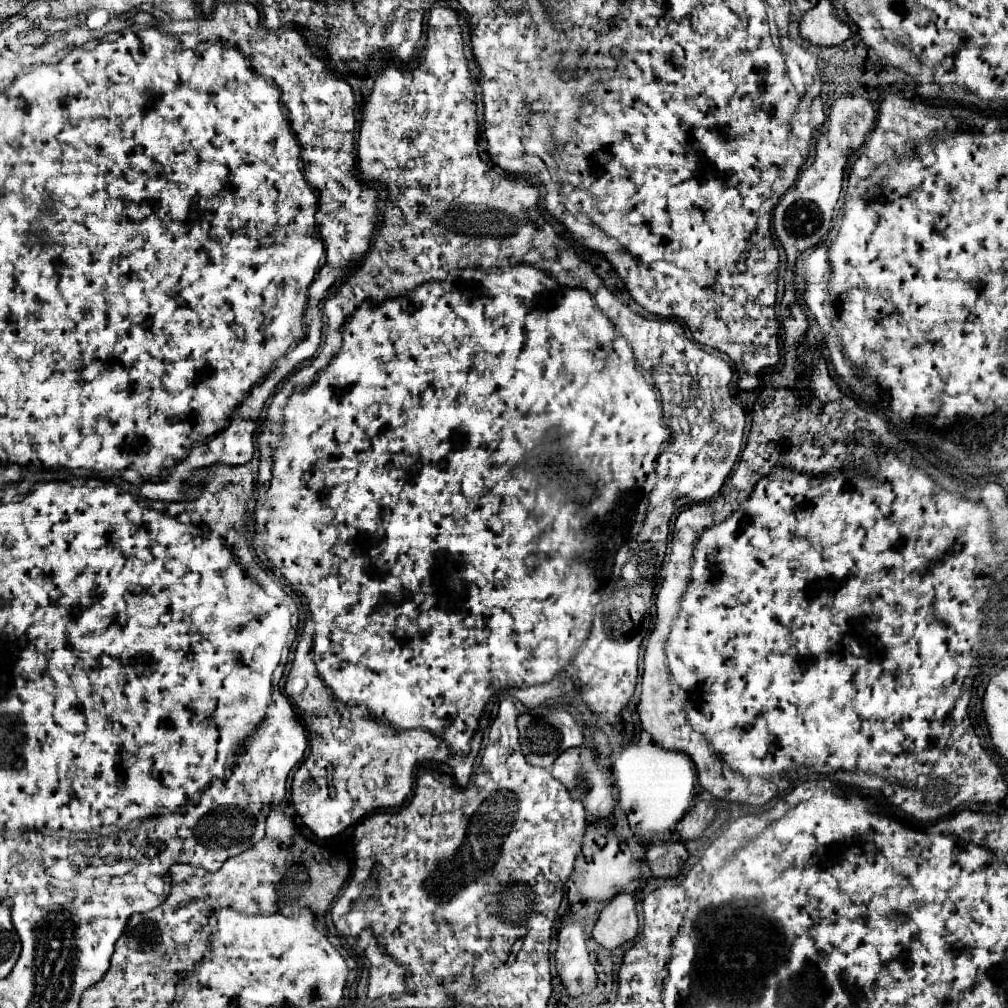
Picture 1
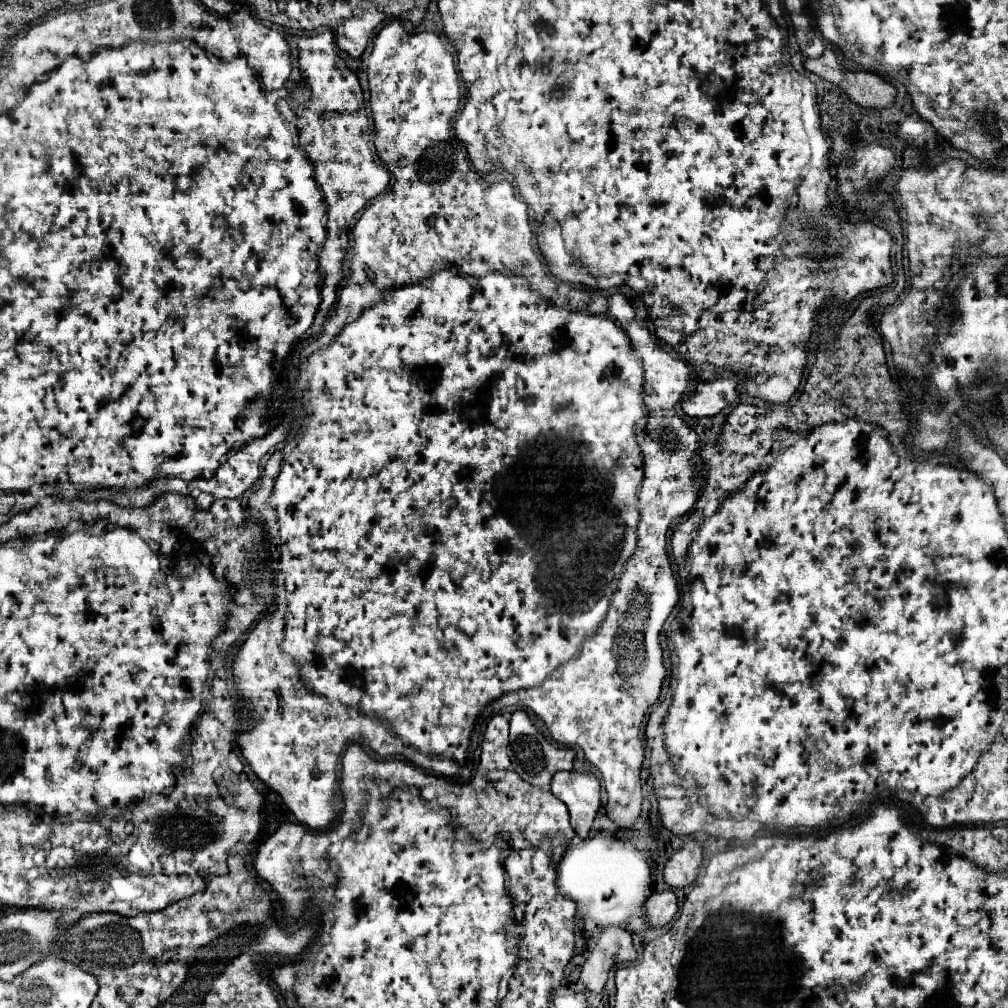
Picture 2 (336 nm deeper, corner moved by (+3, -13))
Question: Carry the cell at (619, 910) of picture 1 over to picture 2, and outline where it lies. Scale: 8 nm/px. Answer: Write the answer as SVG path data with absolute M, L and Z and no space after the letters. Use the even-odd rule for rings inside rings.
M608 926L602 932L590 958L584 962L580 980L586 984L588 990L600 992L606 984L610 968L616 966L618 962L628 962L628 960L636 960L632 936L624 928Z

